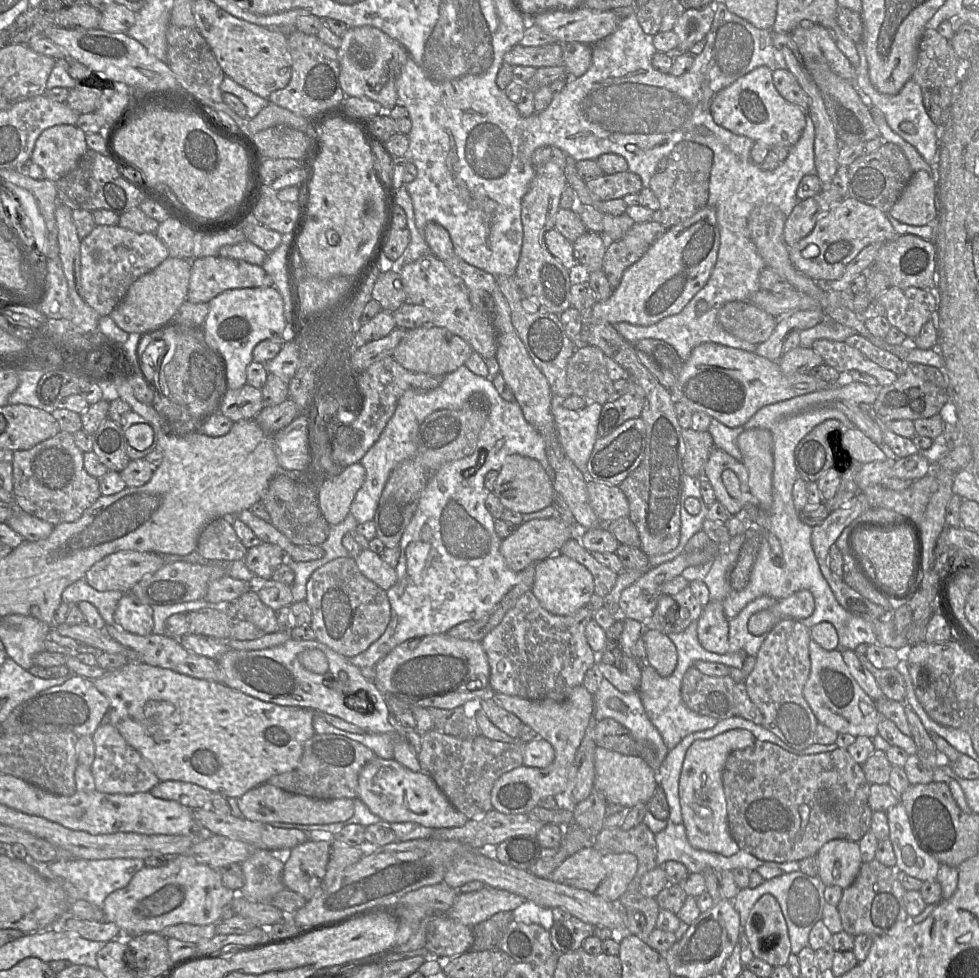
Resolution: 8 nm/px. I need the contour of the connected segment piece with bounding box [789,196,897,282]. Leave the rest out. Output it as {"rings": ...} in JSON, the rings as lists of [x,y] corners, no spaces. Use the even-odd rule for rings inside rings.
{"rings":[[[846,196],[817,220],[806,237],[789,248],[790,261],[798,271],[814,281],[837,280],[862,249],[874,243],[893,240],[897,236],[887,215],[873,206]]]}

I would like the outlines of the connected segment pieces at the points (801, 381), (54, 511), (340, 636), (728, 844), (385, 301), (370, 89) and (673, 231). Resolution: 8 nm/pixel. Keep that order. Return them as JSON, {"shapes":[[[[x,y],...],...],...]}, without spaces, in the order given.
{"shapes":[[[[714,342],[696,346],[683,363],[679,377],[670,390],[675,402],[686,404],[693,412],[705,412],[730,428],[743,426],[762,407],[786,401],[797,396],[827,388],[830,384],[811,373],[785,375],[778,362],[771,361],[755,352],[748,352]]],[[[60,431],[27,450],[13,452],[13,494],[16,509],[26,512],[54,527],[60,523],[75,522],[100,496],[98,479],[89,475],[84,468],[84,452],[74,442],[73,434]]],[[[351,557],[335,558],[316,569],[306,590],[305,600],[312,612],[310,627],[316,640],[347,658],[367,650],[390,622],[391,605],[386,591],[364,576]]],[[[732,729],[709,739],[694,741],[688,748],[679,779],[679,799],[682,823],[690,845],[699,850],[719,853],[725,857],[740,848],[730,834],[722,773],[728,755],[755,742],[754,735],[745,729]]],[[[380,273],[372,290],[372,299],[377,301],[383,310],[394,312],[406,302],[406,293],[400,273]]],[[[372,26],[349,28],[337,49],[339,83],[346,97],[366,97],[380,103],[384,111],[399,103],[397,79],[407,62],[406,48],[396,39]]],[[[705,206],[690,218],[667,229],[663,236],[650,245],[643,256],[625,270],[619,286],[613,290],[611,296],[592,306],[590,316],[595,321],[612,325],[627,322],[632,325],[649,326],[679,313],[709,280],[717,260],[719,244],[720,232],[716,212],[713,208]]]]}

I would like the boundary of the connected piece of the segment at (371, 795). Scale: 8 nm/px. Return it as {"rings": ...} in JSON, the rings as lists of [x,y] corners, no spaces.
{"rings":[[[376,757],[361,769],[357,797],[387,823],[413,822],[430,828],[450,828],[461,827],[468,821],[427,773],[413,772],[394,759]]]}

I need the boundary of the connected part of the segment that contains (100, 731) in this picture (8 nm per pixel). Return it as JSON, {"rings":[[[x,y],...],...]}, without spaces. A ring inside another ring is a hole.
{"rings":[[[103,722],[91,737],[95,746],[95,758],[91,765],[95,790],[108,794],[131,795],[149,792],[160,782],[148,761],[109,722]]]}

